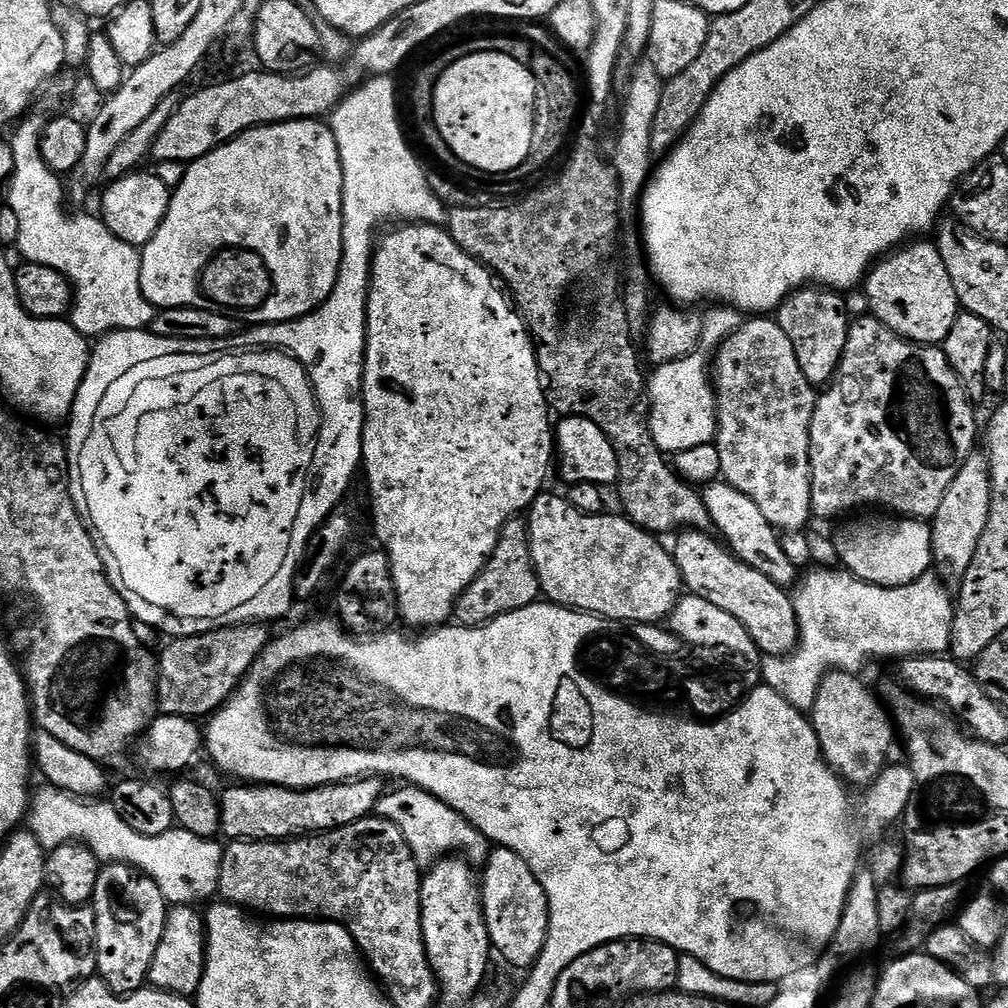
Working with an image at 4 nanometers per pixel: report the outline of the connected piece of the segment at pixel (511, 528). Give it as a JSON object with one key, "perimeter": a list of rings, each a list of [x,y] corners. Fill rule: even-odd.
{"perimeter":[[[513,518],[504,524],[486,566],[472,585],[456,599],[454,620],[462,628],[479,628],[482,624],[497,620],[502,614],[510,614],[537,603],[541,596],[538,574],[534,570],[528,545],[528,525],[523,519]]]}

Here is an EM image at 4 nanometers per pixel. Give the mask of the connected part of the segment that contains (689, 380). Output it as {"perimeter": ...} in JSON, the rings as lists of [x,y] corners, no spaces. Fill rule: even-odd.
{"perimeter":[[[727,306],[709,307],[708,313],[703,313],[702,334],[700,335],[700,346],[687,356],[680,356],[665,364],[655,365],[646,380],[646,391],[648,394],[648,429],[665,454],[675,454],[682,450],[694,450],[694,446],[706,446],[713,443],[716,438],[716,398],[712,391],[710,379],[710,357],[715,353],[717,347],[728,335],[742,323],[741,313],[735,308]]]}

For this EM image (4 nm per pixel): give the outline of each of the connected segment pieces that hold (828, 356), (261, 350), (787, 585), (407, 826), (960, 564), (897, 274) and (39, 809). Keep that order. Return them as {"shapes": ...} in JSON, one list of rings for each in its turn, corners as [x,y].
{"shapes":[[[[823,286],[797,288],[780,303],[774,319],[782,326],[786,338],[790,338],[798,366],[802,366],[802,374],[806,374],[806,382],[814,386],[831,384],[848,337],[850,316],[844,296],[839,291]]],[[[386,75],[365,80],[359,88],[353,88],[330,113],[330,127],[334,134],[334,142],[338,142],[338,154],[342,162],[342,182],[344,183],[342,242],[344,243],[344,249],[342,250],[342,262],[338,270],[338,282],[334,282],[334,290],[330,294],[330,298],[326,298],[326,302],[322,302],[322,306],[318,306],[314,311],[310,314],[306,314],[300,320],[291,320],[285,324],[261,324],[259,326],[252,326],[247,329],[248,333],[246,333],[245,336],[243,336],[243,334],[237,334],[228,337],[227,340],[171,340],[170,338],[158,338],[151,330],[139,328],[138,330],[110,332],[107,336],[99,337],[91,349],[88,357],[86,378],[78,390],[78,398],[74,402],[70,423],[67,425],[69,428],[66,447],[68,449],[68,474],[70,477],[72,495],[76,497],[77,508],[79,508],[81,513],[90,521],[99,543],[103,545],[106,552],[106,547],[108,547],[109,553],[107,552],[107,555],[110,557],[110,560],[110,555],[112,555],[112,560],[116,563],[116,572],[114,568],[115,586],[118,590],[118,594],[126,602],[129,612],[132,613],[133,617],[135,617],[139,623],[141,620],[142,623],[149,624],[150,627],[157,628],[160,632],[165,632],[165,637],[193,636],[194,634],[202,634],[203,632],[218,630],[219,628],[234,626],[235,624],[273,622],[272,620],[278,619],[279,616],[286,615],[287,612],[291,610],[292,604],[294,605],[294,597],[292,594],[294,574],[298,570],[298,562],[302,558],[302,554],[306,550],[310,538],[315,534],[316,529],[319,528],[329,516],[337,511],[338,505],[336,505],[336,503],[343,498],[344,491],[351,486],[352,479],[355,478],[356,472],[358,476],[358,469],[361,467],[362,457],[364,455],[364,451],[362,450],[362,438],[364,437],[364,351],[366,350],[366,318],[368,317],[368,282],[372,278],[372,253],[374,251],[374,245],[378,240],[378,233],[385,226],[391,225],[393,222],[435,224],[440,226],[443,225],[446,220],[446,206],[438,199],[434,194],[434,190],[428,184],[429,173],[427,171],[424,172],[423,166],[420,165],[419,158],[412,153],[412,148],[408,145],[408,140],[404,137],[403,130],[400,129],[400,112],[396,109],[396,84],[392,79],[393,77],[391,75]]],[[[723,482],[707,485],[701,491],[701,496],[711,527],[717,528],[715,531],[728,551],[746,562],[746,566],[754,566],[758,574],[766,574],[766,578],[770,578],[770,582],[774,582],[779,588],[788,590],[797,583],[798,565],[790,562],[790,558],[786,558],[786,553],[782,551],[781,533],[770,522],[766,522],[761,508],[751,498],[746,498],[742,490],[734,490],[734,486]]],[[[415,786],[397,788],[400,788],[397,792],[389,791],[381,796],[376,804],[375,815],[394,822],[394,826],[402,830],[410,850],[421,865],[431,865],[449,854],[459,852],[463,853],[473,865],[480,866],[485,863],[489,856],[490,841],[466,817],[458,815],[450,806],[446,806],[446,802],[434,798],[426,790]]],[[[970,455],[958,474],[954,474],[954,482],[950,482],[950,490],[946,490],[942,506],[938,506],[935,516],[930,520],[934,568],[945,581],[959,582],[964,579],[966,570],[970,570],[970,562],[974,562],[974,550],[978,550],[978,538],[982,538],[982,530],[986,530],[986,518],[990,518],[991,501],[992,479],[987,455]]],[[[927,239],[905,243],[873,263],[862,291],[868,300],[869,313],[894,330],[894,334],[915,344],[940,346],[962,309],[958,294],[954,294],[954,282],[950,282],[950,273],[942,263],[942,254],[938,254],[935,243],[927,244],[924,240]]],[[[43,787],[37,792],[35,789],[31,797],[26,824],[44,847],[45,853],[63,844],[84,844],[101,862],[130,864],[139,872],[145,872],[172,906],[196,906],[199,900],[211,901],[211,896],[217,895],[224,848],[216,845],[215,839],[198,838],[179,826],[157,836],[138,834],[130,830],[122,818],[118,818],[118,810],[114,810],[110,802],[93,802],[88,798],[71,796],[61,788]]]]}

